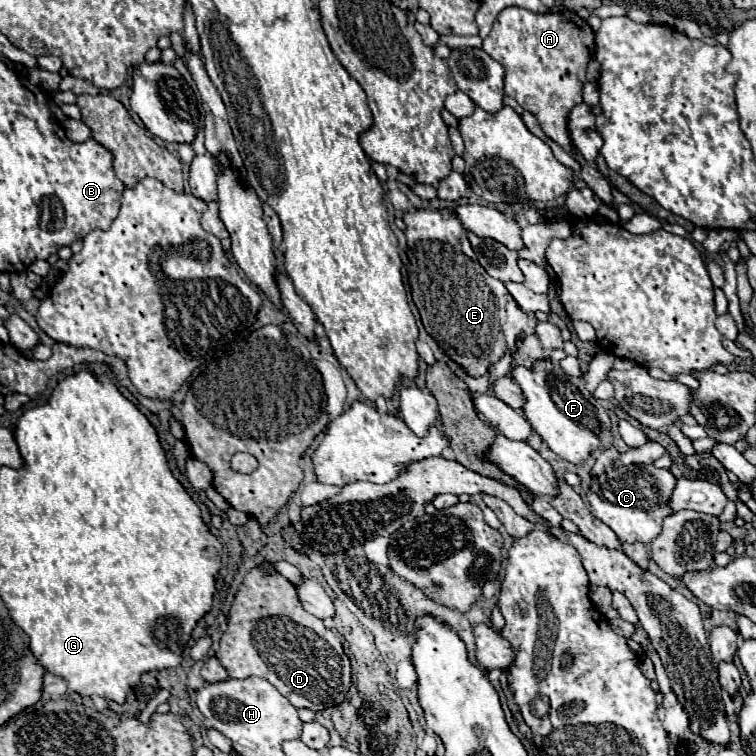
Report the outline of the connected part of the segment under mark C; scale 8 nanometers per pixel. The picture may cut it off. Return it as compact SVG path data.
M653 464L621 466L609 474L609 478L595 478L585 496L587 508L593 518L607 524L623 544L643 542L649 544L661 532L661 522L671 514L669 498L675 488L675 476L669 470L655 468Z

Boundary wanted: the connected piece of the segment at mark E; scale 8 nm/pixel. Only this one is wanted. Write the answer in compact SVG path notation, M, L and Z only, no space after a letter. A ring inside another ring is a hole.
M415 210L407 212L403 216L405 222L405 236L407 236L407 246L417 258L417 290L411 290L413 302L419 308L421 320L425 330L439 342L439 346L445 350L447 356L451 356L459 366L467 370L471 376L481 376L489 370L491 364L499 360L507 350L513 346L519 346L519 350L513 354L513 366L523 364L531 366L535 360L545 358L545 352L535 336L535 318L529 318L517 302L511 298L503 282L491 278L483 266L477 262L477 256L467 240L467 230L455 216L443 216L439 210ZM519 332L527 332L527 338L517 344Z

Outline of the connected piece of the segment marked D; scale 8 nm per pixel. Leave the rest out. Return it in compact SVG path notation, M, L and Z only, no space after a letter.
M263 566L251 568L245 574L243 584L239 586L239 592L235 594L227 630L221 636L219 660L231 678L265 678L295 708L309 708L313 712L341 704L351 686L351 666L349 658L343 652L341 640L329 628L325 628L325 624L319 618L303 610L297 598L297 590L287 578L283 578L279 572L265 572Z

